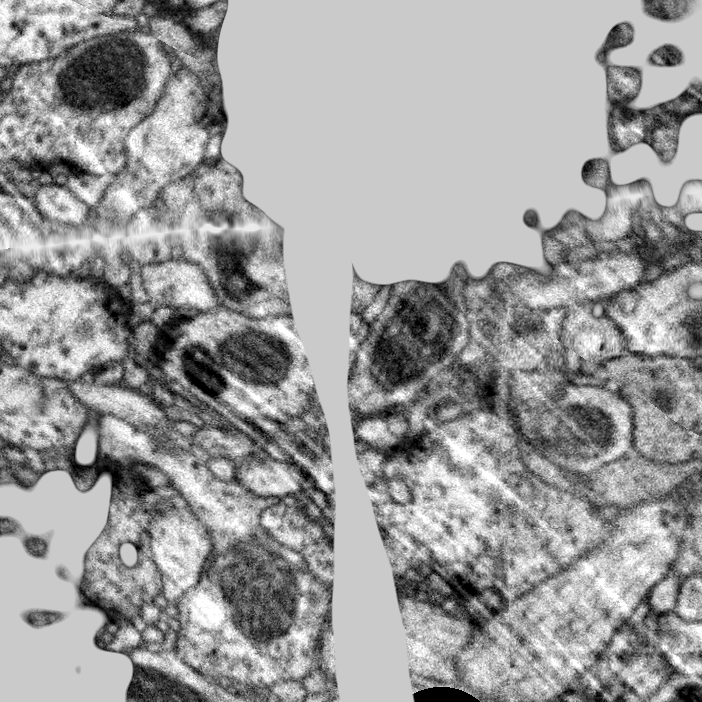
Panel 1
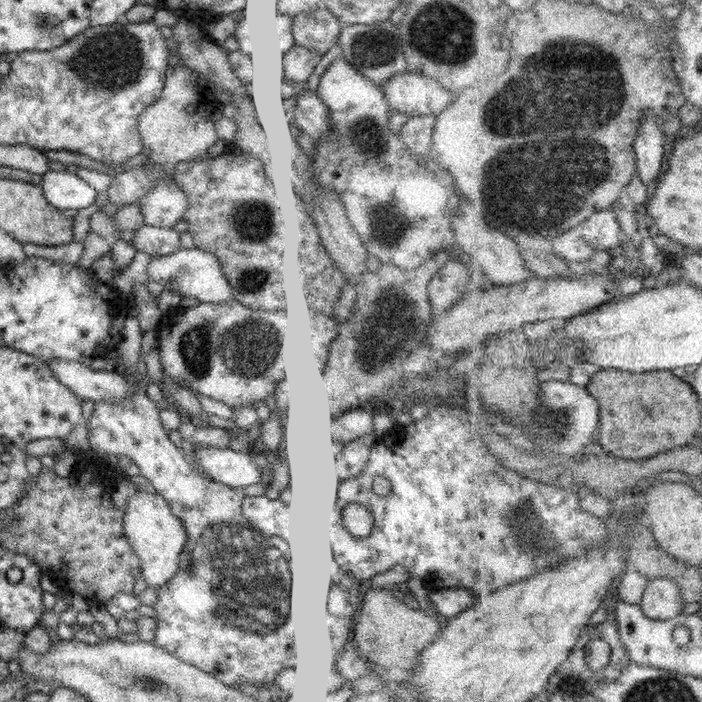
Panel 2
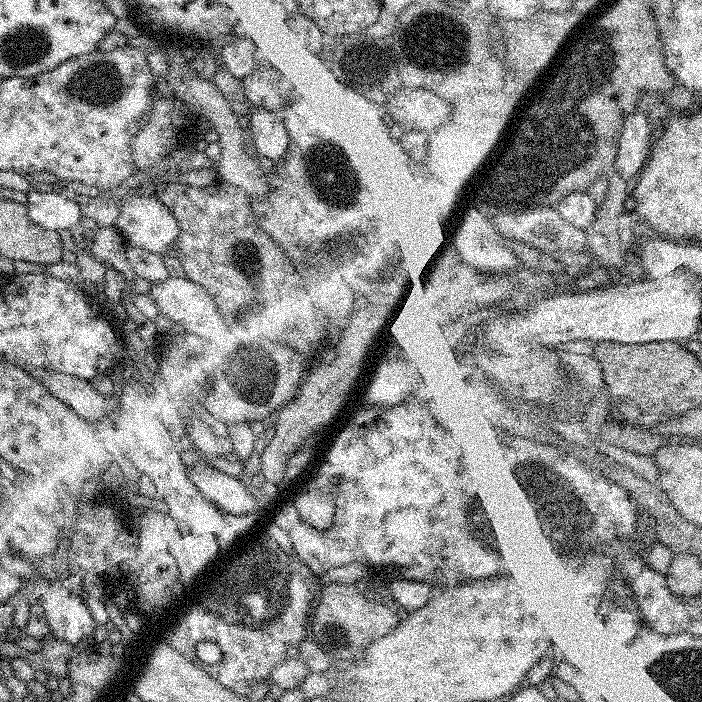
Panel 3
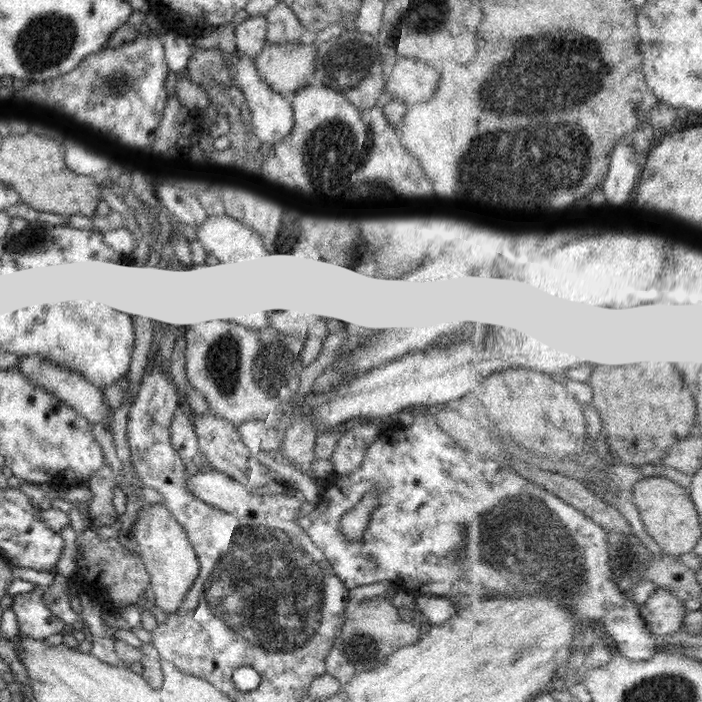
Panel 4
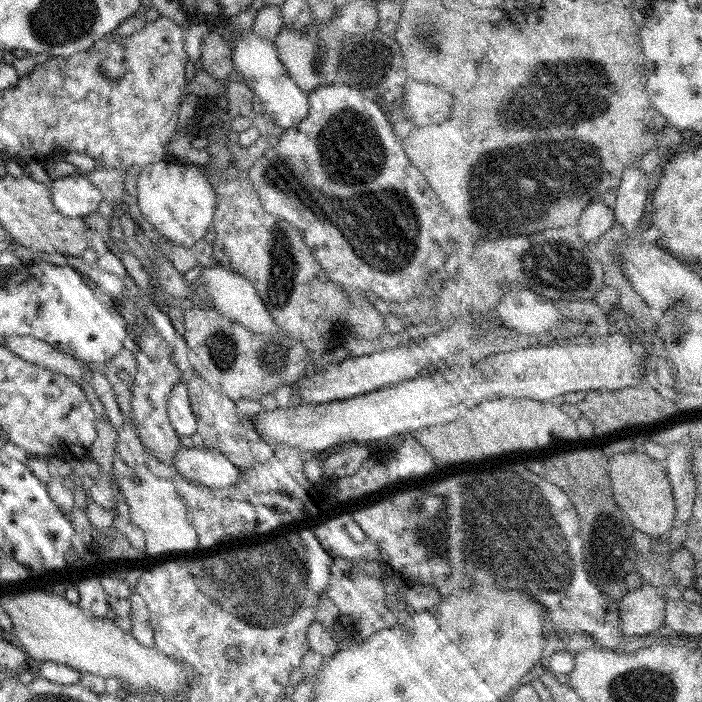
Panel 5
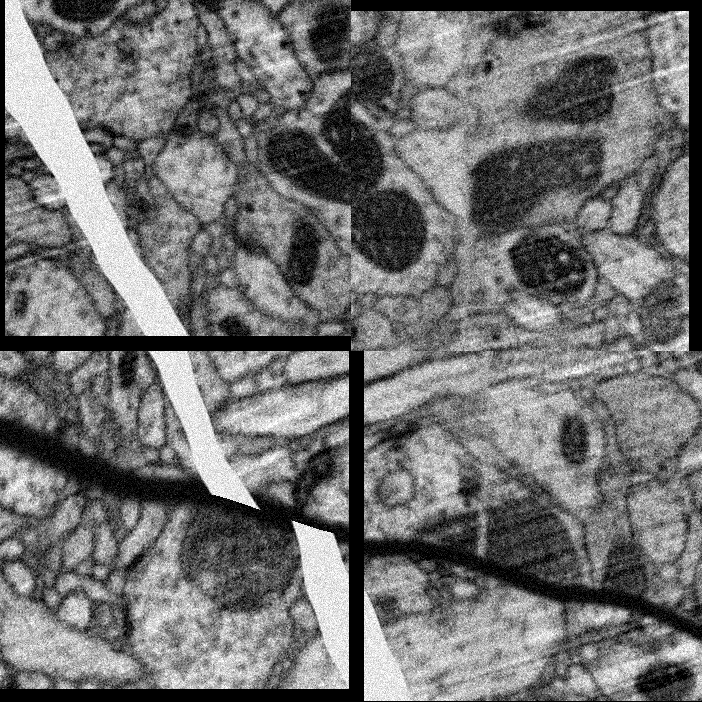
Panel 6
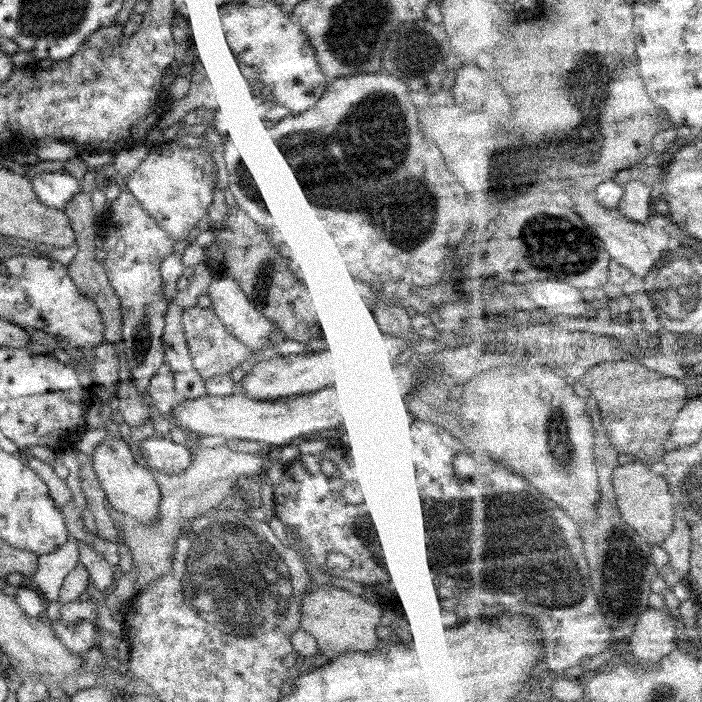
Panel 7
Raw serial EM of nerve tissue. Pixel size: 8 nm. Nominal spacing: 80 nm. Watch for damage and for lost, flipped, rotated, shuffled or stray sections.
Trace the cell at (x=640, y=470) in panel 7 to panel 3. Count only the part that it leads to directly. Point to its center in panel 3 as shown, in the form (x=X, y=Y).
(x=699, y=487)

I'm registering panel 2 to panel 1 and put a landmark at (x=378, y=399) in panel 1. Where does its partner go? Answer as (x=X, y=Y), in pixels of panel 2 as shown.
(x=361, y=393)

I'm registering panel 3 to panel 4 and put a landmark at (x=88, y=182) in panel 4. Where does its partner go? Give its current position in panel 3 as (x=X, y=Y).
(x=51, y=236)

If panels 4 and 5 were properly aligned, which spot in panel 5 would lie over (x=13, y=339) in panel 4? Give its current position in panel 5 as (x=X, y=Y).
(x=10, y=329)

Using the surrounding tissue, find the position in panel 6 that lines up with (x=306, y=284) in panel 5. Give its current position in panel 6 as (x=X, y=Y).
(x=327, y=259)

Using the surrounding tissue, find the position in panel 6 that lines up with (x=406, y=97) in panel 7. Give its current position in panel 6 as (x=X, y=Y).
(x=369, y=122)

